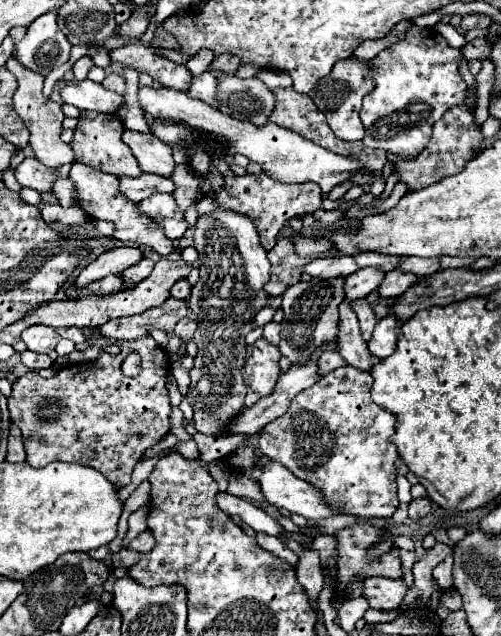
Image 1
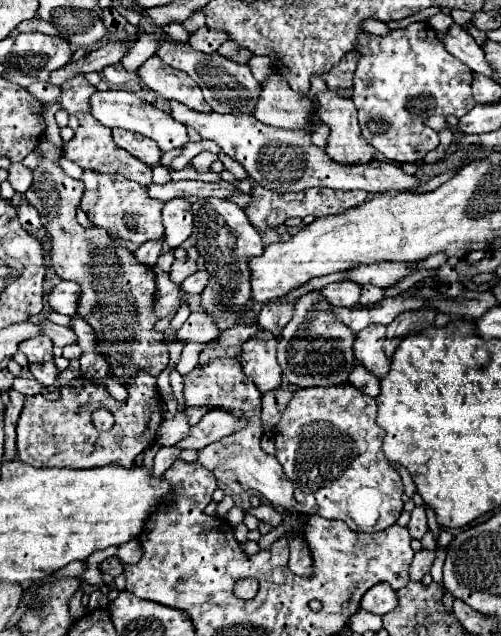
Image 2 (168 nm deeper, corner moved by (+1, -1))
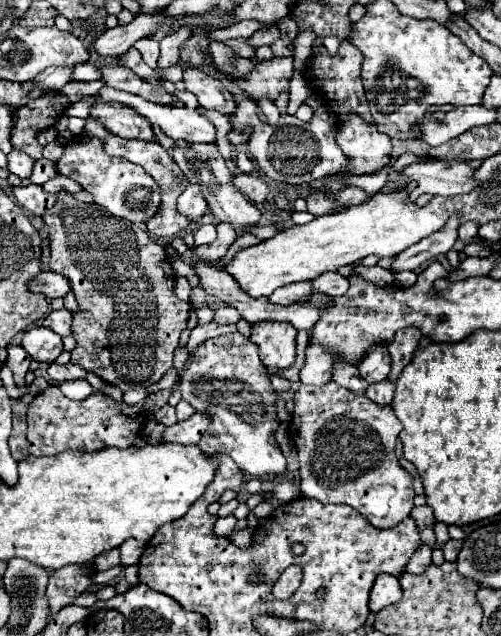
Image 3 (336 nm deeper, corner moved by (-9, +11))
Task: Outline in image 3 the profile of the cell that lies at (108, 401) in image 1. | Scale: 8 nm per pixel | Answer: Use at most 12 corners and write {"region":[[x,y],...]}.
{"region":[[48,386],[28,408],[28,452],[130,448],[122,402]]}

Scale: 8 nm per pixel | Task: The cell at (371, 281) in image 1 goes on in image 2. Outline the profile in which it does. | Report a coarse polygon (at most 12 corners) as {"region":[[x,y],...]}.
{"region":[[328,284],[322,296],[332,306],[356,306],[360,284]]}

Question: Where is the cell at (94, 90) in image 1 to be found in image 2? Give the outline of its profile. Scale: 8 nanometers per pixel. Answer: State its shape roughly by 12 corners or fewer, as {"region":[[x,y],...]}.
{"region":[[124,90],[94,92],[108,128],[152,138],[162,152],[188,142],[186,126]]}

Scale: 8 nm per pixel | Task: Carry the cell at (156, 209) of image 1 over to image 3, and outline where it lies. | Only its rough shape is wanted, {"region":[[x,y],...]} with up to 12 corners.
{"region":[[198,184],[178,196],[178,212],[196,222],[206,212]]}

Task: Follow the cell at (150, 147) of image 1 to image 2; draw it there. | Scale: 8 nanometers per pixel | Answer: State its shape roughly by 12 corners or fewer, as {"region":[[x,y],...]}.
{"region":[[112,128],[118,148],[130,152],[148,166],[160,162],[160,148],[154,140]]}

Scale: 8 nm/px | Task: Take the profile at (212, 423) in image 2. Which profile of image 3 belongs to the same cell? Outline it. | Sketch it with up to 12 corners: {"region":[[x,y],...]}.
{"region":[[200,412],[164,430],[164,442],[198,444],[210,426]]}

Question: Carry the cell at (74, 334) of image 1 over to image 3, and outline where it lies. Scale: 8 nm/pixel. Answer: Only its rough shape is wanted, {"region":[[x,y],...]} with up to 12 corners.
{"region":[[52,310],[42,324],[60,336],[72,334],[72,314]]}

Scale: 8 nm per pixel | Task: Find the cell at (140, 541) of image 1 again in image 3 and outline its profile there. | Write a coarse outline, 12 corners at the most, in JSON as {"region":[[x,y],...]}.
{"region":[[126,540],[120,546],[122,564],[138,564],[146,544]]}

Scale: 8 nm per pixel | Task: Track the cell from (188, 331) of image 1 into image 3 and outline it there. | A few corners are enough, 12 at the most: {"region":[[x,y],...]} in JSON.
{"region":[[232,306],[214,310],[216,324],[236,324],[240,314]]}

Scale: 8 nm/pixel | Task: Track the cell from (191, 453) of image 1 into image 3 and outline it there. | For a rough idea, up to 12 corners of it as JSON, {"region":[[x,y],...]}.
{"region":[[238,332],[202,342],[182,400],[212,416],[204,454],[286,474],[276,392]]}

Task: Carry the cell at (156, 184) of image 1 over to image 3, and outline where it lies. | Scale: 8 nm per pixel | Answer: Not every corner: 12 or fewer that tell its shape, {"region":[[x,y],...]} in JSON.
{"region":[[240,174],[232,184],[260,204],[268,200],[268,184],[254,174]]}

